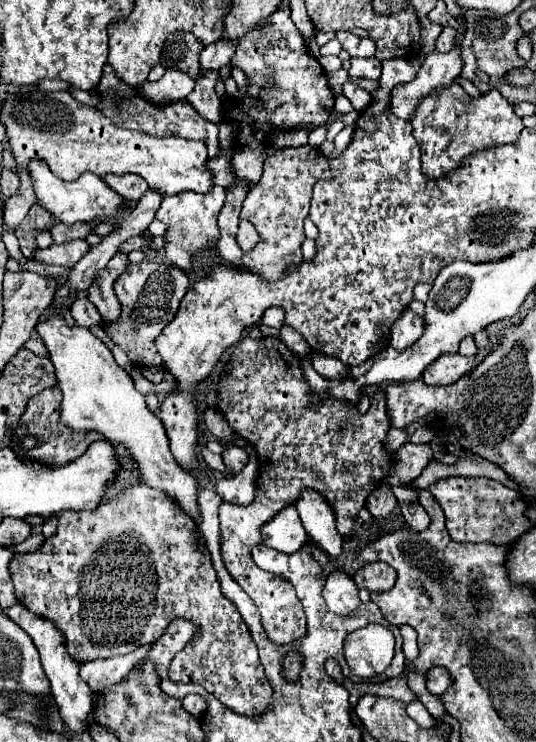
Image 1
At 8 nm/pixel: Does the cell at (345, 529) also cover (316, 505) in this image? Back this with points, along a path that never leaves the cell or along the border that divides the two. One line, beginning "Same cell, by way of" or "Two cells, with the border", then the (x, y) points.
Two cells, with the border (294, 505), (296, 500), (302, 495), (302, 492), (308, 490), (319, 492), (333, 508), (338, 532), (345, 539)

